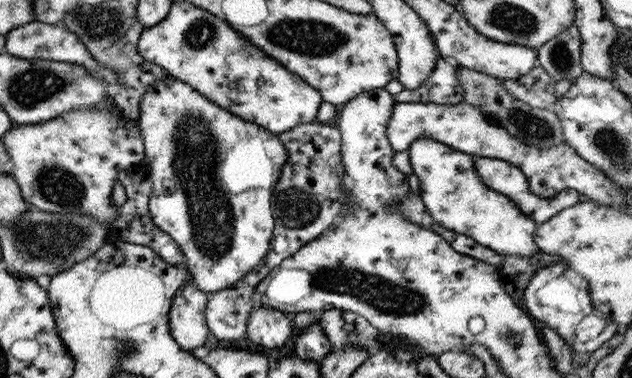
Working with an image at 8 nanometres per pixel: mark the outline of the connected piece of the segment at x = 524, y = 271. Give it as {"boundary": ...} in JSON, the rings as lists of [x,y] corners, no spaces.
{"boundary":[[[541,251],[532,257],[503,255],[500,267],[497,268],[501,287],[503,287],[507,297],[520,301],[527,282],[532,279],[532,273],[542,266],[548,266],[548,264],[562,265],[561,260],[561,256],[550,255]]]}

